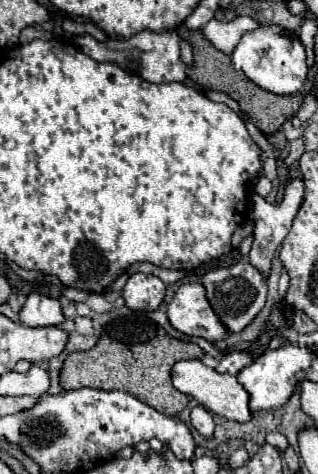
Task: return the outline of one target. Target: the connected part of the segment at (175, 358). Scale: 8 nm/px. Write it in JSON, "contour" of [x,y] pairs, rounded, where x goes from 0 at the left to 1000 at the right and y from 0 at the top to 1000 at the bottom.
{"contour":[[[377,667],[321,696],[289,738],[214,747],[189,781],[189,814],[201,823],[245,823],[264,814],[384,823],[522,878],[560,878],[591,857],[591,835],[541,814],[541,776],[566,759],[610,755],[642,755],[642,738],[623,726],[528,709],[516,692],[453,667]]]}

